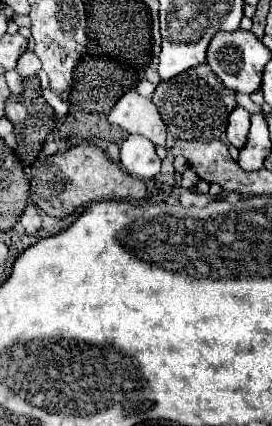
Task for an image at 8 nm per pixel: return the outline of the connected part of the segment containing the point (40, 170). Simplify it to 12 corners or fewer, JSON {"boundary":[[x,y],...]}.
{"boundary":[[95,145],[39,155],[31,201],[63,219],[103,199],[143,199],[141,179]]}

